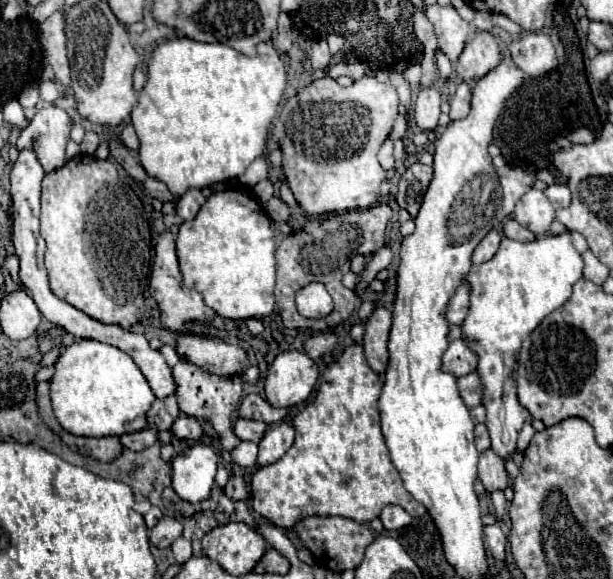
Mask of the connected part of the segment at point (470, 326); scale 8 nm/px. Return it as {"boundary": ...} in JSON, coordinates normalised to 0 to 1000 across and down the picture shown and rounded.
{"boundary":[[[923,396],[920,402],[884,406],[861,420],[848,420],[822,409],[812,437],[786,458],[770,458],[760,478],[763,489],[770,492],[770,506],[767,506],[767,537],[754,558],[754,582],[783,617],[780,648],[786,651],[790,661],[786,699],[793,703],[793,737],[803,758],[803,779],[816,789],[829,789],[832,782],[842,779],[842,755],[852,734],[858,731],[858,724],[865,724],[865,713],[845,696],[842,658],[835,651],[848,596],[855,582],[861,582],[887,547],[894,547],[900,537],[907,537],[930,516],[933,492],[949,478],[949,461],[953,461],[949,440],[933,423],[933,399]]]}

